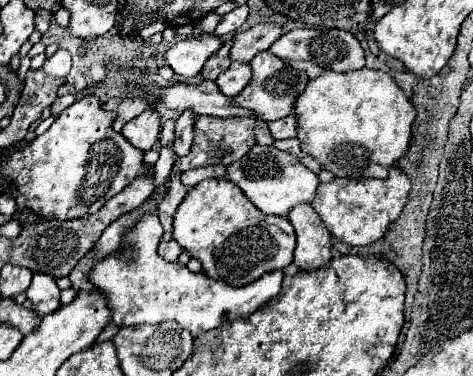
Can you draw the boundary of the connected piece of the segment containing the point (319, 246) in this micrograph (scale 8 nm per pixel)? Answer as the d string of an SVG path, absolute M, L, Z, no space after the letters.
M298 204L288 214L288 220L296 230L294 264L304 272L326 266L332 260L332 236L314 208L310 204Z

